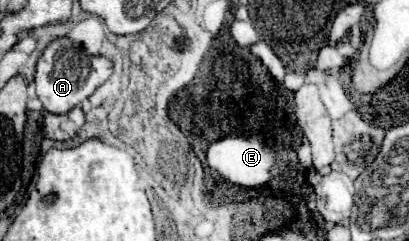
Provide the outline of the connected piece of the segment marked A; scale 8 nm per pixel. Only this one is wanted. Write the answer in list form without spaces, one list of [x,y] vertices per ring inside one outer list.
[[[68,37],[52,41],[42,53],[36,65],[36,93],[48,113],[66,115],[80,101],[88,99],[112,73],[112,63],[106,57],[90,57],[78,45],[74,45]]]

